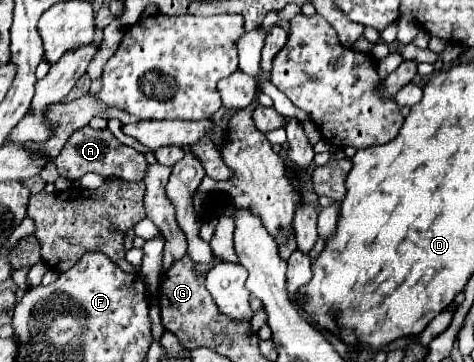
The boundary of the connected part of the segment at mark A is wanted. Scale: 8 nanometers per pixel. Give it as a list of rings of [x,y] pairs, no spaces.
[[[85,126],[83,130],[77,130],[67,144],[63,146],[61,154],[55,158],[55,166],[63,178],[75,180],[81,178],[87,172],[95,172],[103,178],[121,178],[121,180],[143,180],[147,162],[145,156],[129,146],[123,146],[117,142],[117,138],[105,128],[105,130],[95,130],[91,126]]]

